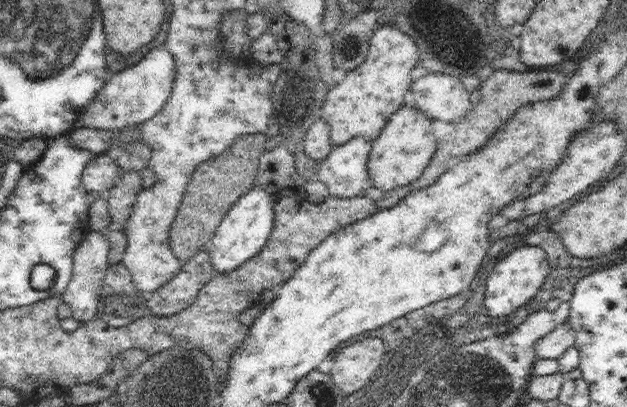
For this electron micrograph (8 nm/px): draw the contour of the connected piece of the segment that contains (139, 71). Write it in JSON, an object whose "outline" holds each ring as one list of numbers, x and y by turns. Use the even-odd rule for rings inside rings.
{"outline":[[154,48,152,52,148,52,148,58,144,56,136,66,112,74,97,97,79,112,78,124,114,131,150,120,167,103,173,89,176,67,171,52,166,48]]}

